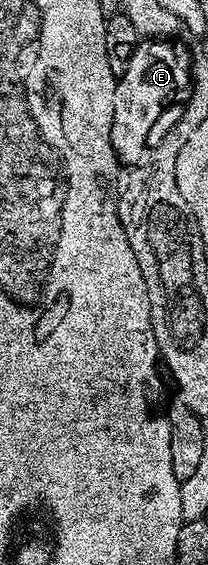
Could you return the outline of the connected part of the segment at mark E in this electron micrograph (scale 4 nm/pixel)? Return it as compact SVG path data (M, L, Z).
M145 37L138 42L135 53L131 53L131 61L127 61L127 69L117 76L115 85L115 109L111 117L111 145L117 154L118 164L132 169L146 158L147 148L150 146L149 134L153 131L153 126L161 119L161 114L168 109L172 103L180 104L188 99L191 90L191 63L184 59L175 48L172 42L161 37Z

